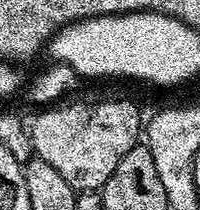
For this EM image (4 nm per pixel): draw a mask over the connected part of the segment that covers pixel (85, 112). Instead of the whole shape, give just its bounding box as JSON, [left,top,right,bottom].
[30,99,142,193]

